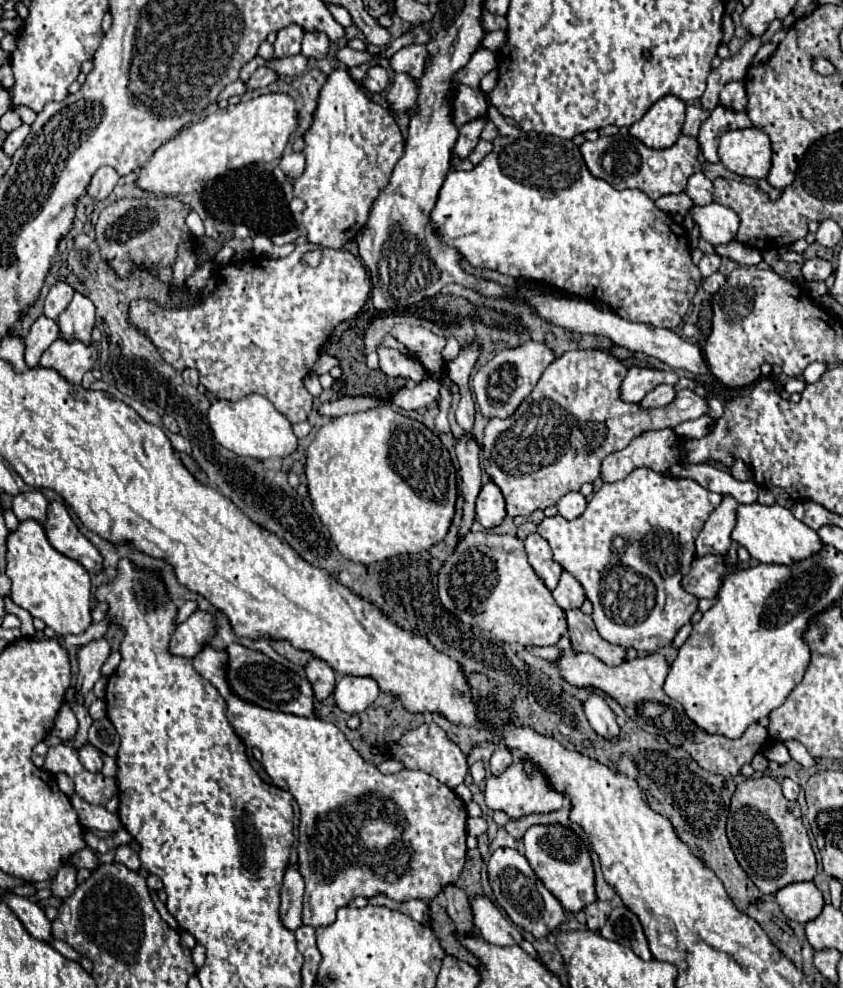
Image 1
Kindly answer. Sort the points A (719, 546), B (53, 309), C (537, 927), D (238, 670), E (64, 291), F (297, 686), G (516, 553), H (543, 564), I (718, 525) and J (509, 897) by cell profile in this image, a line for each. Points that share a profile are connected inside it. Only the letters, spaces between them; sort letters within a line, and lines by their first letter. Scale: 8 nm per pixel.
A I
B E
C J
D F
G
H

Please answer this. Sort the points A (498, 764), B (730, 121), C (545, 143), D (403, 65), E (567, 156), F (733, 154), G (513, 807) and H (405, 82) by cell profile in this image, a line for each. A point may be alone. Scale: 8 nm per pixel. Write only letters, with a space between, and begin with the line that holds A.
A
B
C E
D
F
G
H

